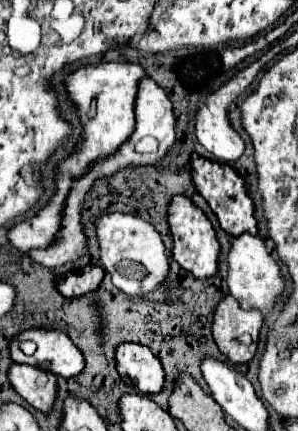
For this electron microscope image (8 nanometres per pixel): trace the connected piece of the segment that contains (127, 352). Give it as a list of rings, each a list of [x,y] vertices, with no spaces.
[[[122,342],[116,346],[116,368],[120,376],[140,394],[156,394],[164,384],[164,370],[158,358],[142,346]]]

